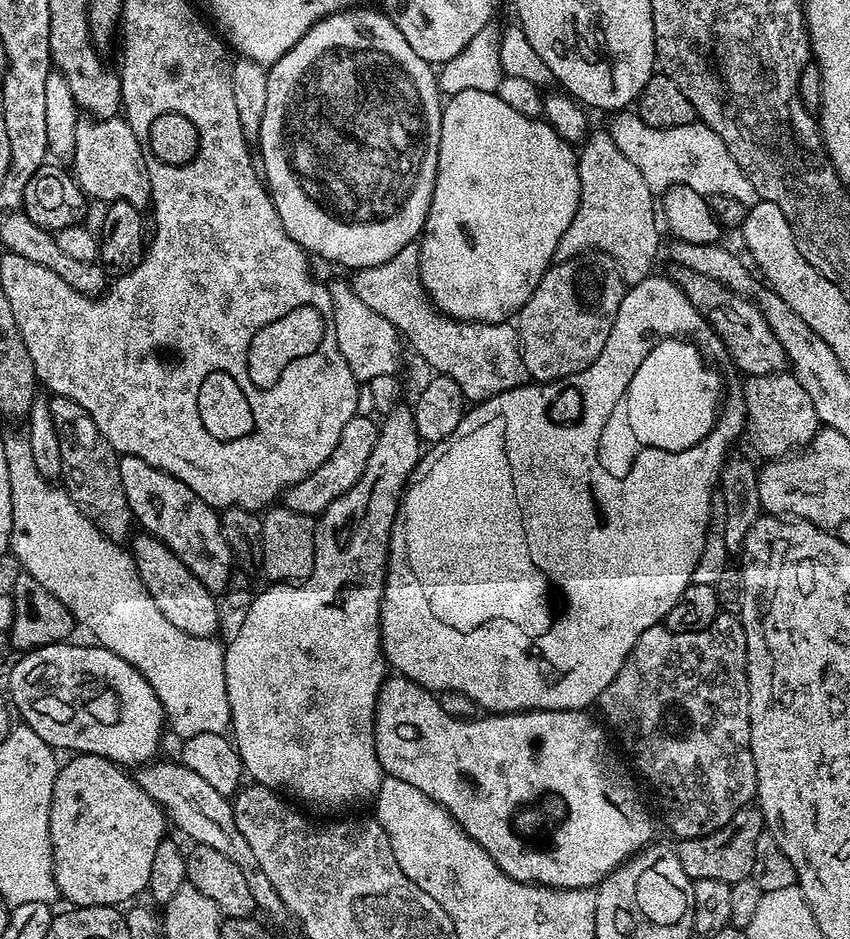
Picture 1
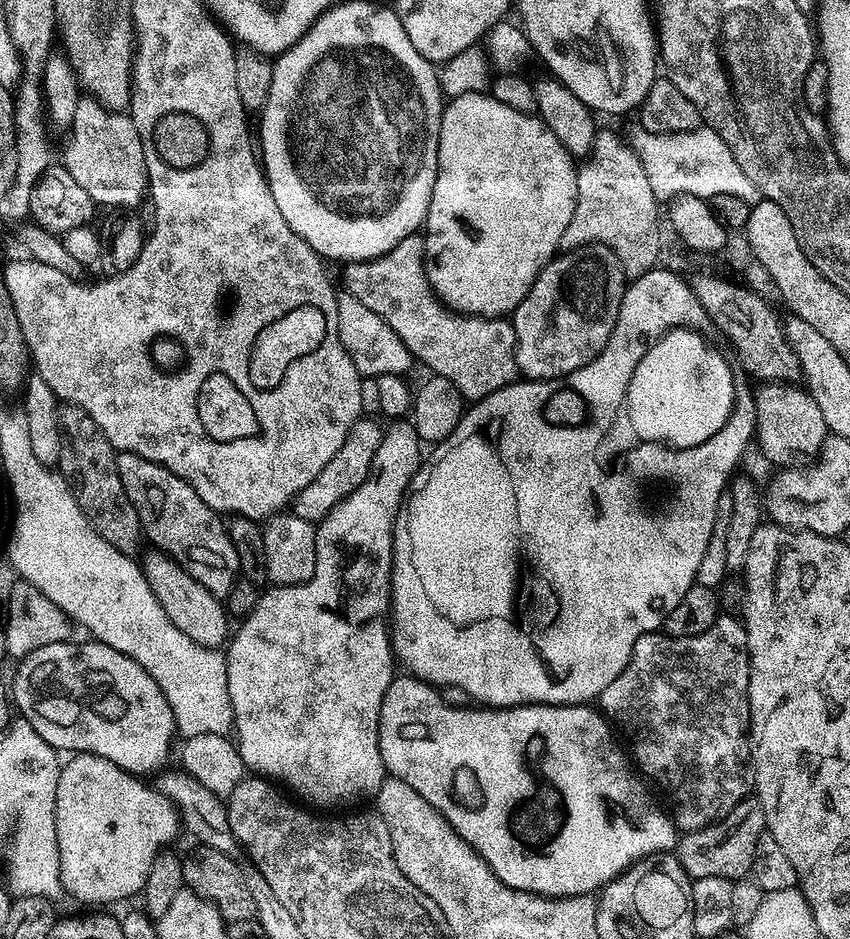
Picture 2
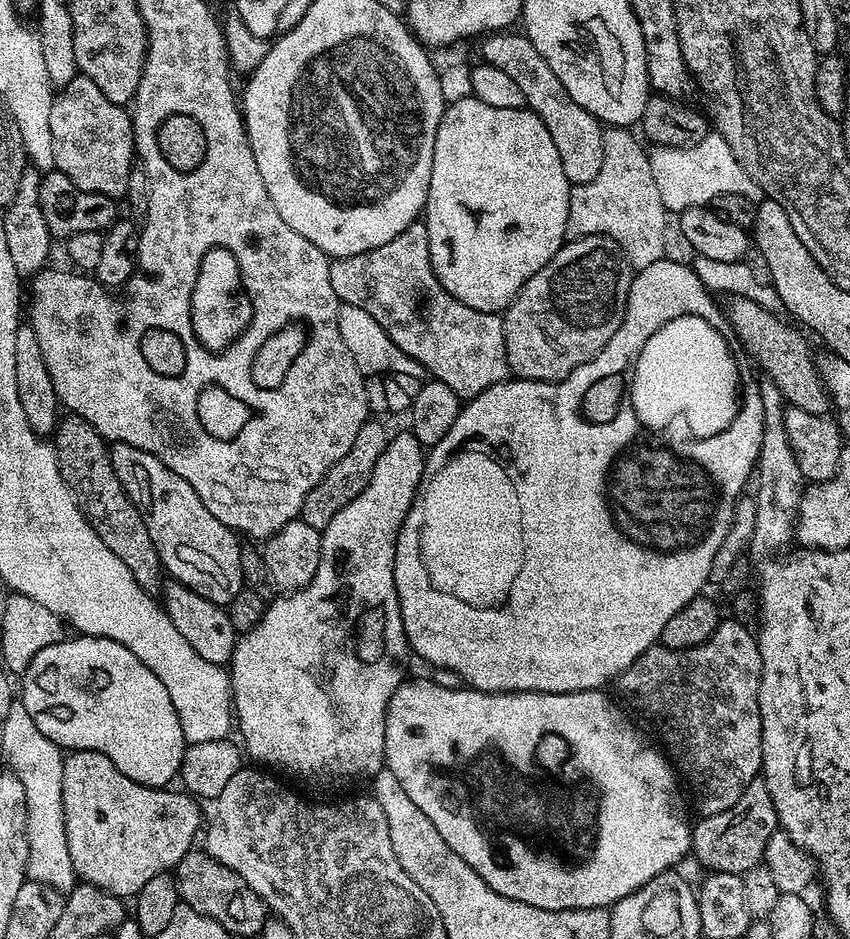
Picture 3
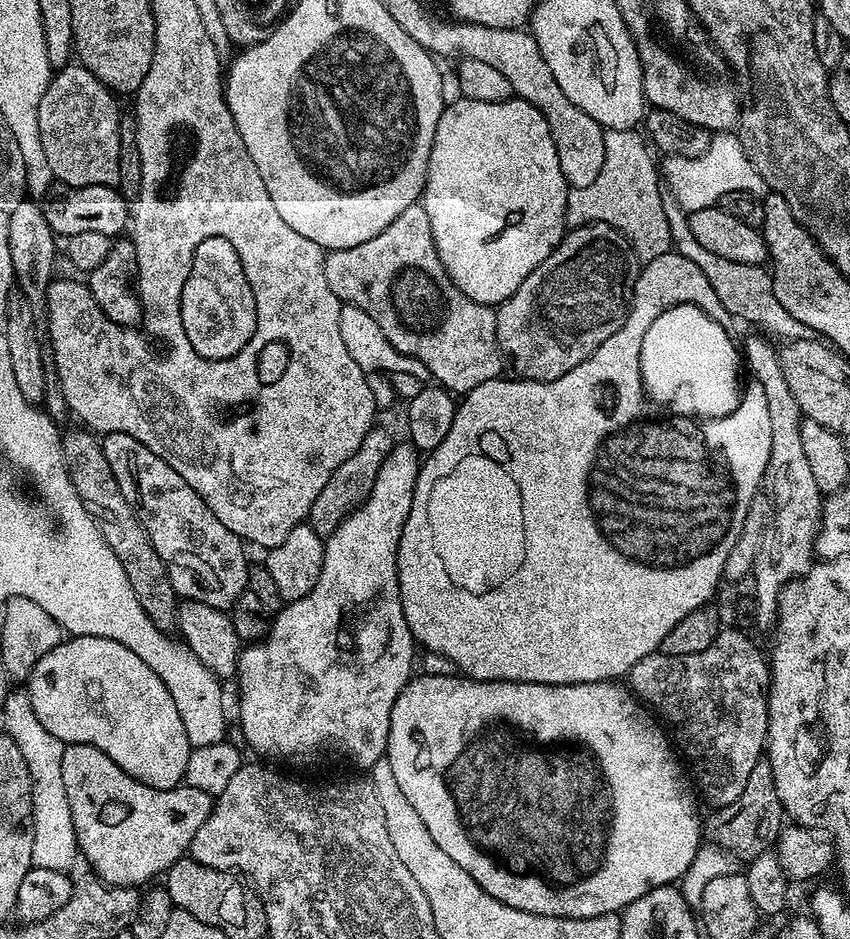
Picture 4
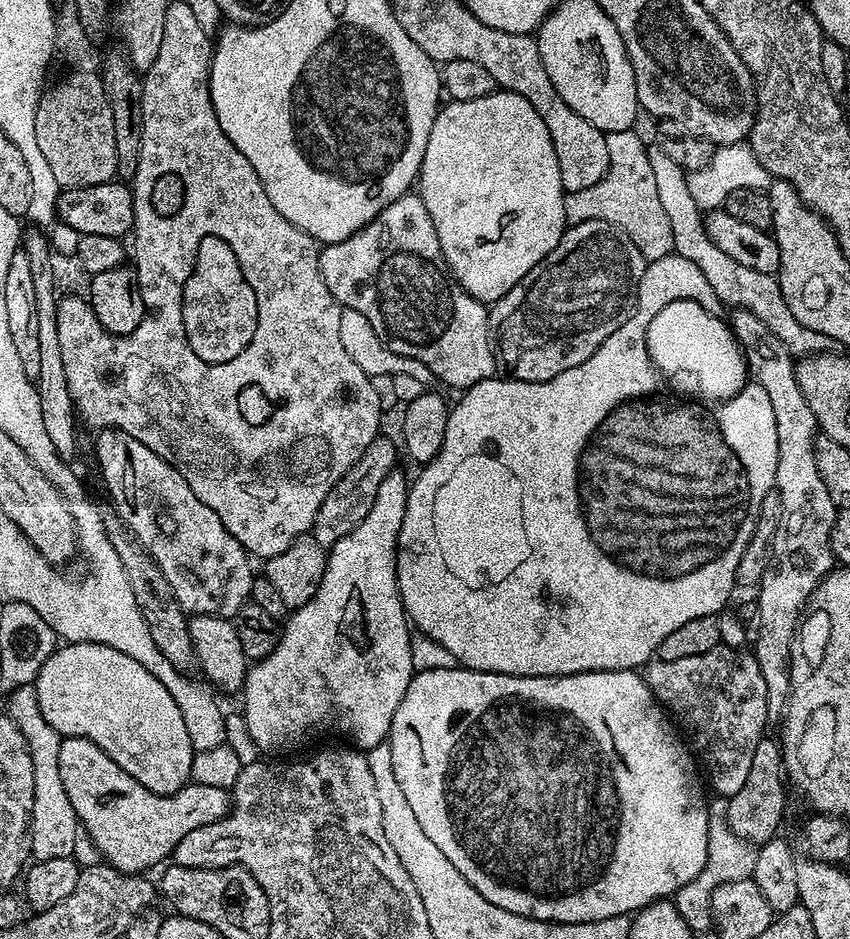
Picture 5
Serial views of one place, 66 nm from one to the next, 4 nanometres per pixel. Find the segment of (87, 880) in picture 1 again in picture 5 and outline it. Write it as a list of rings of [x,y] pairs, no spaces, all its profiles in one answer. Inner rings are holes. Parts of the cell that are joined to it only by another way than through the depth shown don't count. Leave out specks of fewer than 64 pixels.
[[[65,736],[58,746],[58,771],[62,774],[62,786],[66,786],[66,795],[74,806],[74,814],[79,827],[88,831],[92,844],[101,852],[103,859],[117,868],[119,872],[147,873],[147,868],[155,864],[163,865],[171,857],[174,846],[182,842],[190,830],[198,830],[198,826],[210,826],[210,822],[218,822],[227,816],[228,809],[232,807],[232,798],[229,789],[218,786],[204,786],[189,782],[182,790],[178,790],[173,796],[154,794],[142,786],[110,754],[103,752],[94,742],[77,736]]]

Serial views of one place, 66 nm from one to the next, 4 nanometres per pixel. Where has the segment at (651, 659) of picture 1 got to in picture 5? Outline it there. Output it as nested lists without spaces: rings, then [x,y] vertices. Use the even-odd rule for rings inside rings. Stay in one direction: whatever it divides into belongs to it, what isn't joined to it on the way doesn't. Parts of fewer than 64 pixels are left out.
[[[721,646],[706,654],[694,654],[694,658],[656,658],[642,672],[650,690],[659,700],[660,707],[679,725],[683,735],[694,745],[699,767],[700,764],[704,767],[704,772],[716,791],[715,795],[720,798],[730,798],[738,794],[738,790],[742,790],[750,771],[750,762],[754,759],[754,749],[760,740],[765,739],[764,727],[770,723],[766,678],[762,678],[762,670],[755,655],[748,653],[747,656],[746,653],[744,650],[736,651]]]

